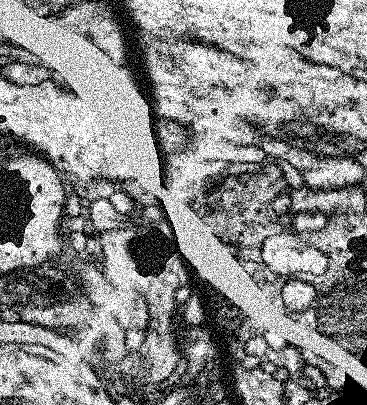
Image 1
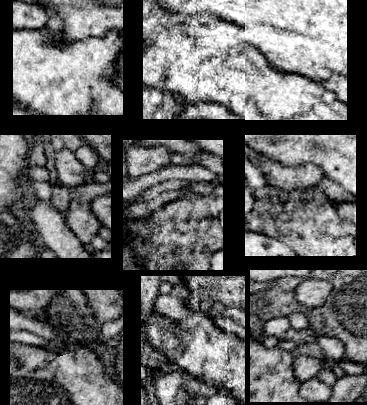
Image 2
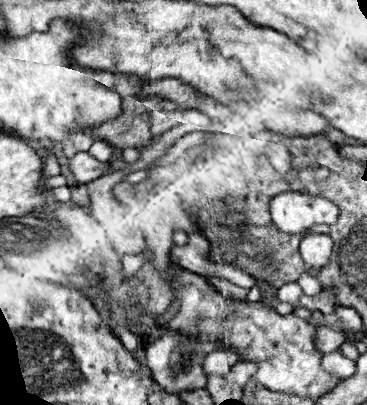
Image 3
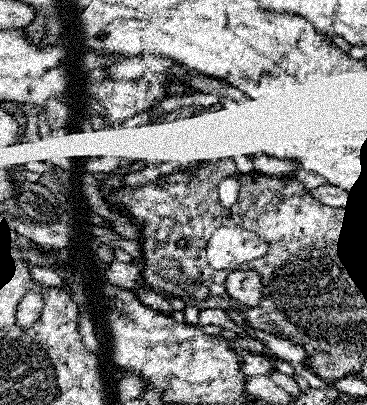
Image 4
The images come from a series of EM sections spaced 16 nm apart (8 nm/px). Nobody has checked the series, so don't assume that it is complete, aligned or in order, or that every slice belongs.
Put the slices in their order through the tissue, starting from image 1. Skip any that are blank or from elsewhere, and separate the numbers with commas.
1, 3, 2, 4

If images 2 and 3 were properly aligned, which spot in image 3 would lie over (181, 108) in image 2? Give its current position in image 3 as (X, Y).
(135, 88)

